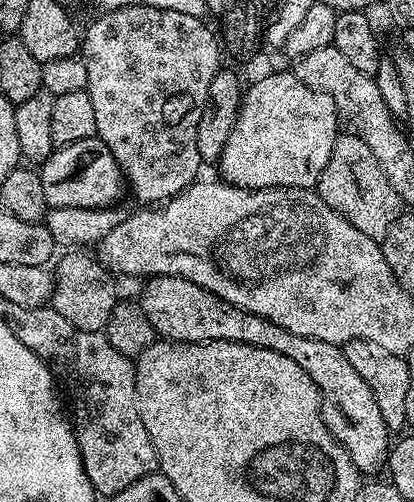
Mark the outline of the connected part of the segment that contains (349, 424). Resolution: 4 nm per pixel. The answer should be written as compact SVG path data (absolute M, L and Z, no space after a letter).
M153 275L145 283L148 284L138 299L138 306L161 340L173 343L207 343L209 339L213 339L249 343L262 349L274 349L290 357L290 361L298 361L298 365L302 365L302 369L310 373L310 381L318 385L324 424L342 445L342 449L350 453L350 461L354 461L361 476L372 477L368 475L374 474L379 467L381 470L387 464L390 432L386 421L382 421L378 401L374 401L370 385L366 385L366 381L358 377L358 369L354 369L354 365L346 361L343 350L337 344L298 337L298 333L290 333L290 329L274 325L274 321L268 321L266 317L246 313L222 301L214 293L202 289L202 285L194 285L194 281L186 281L182 277Z

